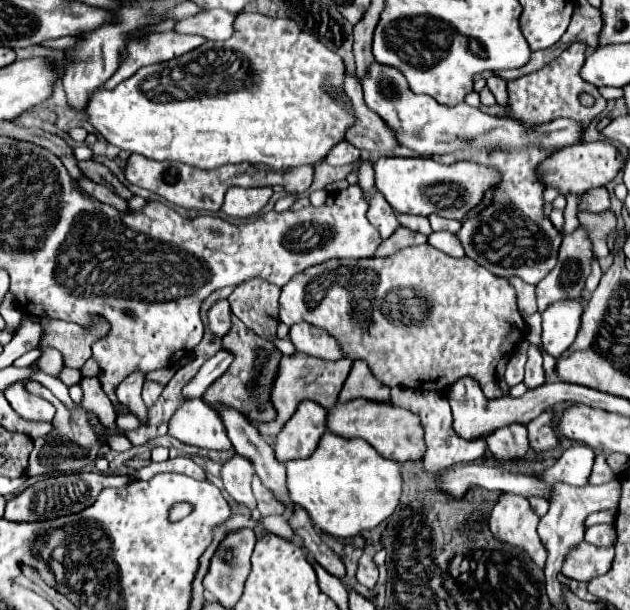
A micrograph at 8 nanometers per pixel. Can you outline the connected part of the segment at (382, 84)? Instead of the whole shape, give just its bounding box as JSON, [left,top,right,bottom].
[362,61,584,157]

